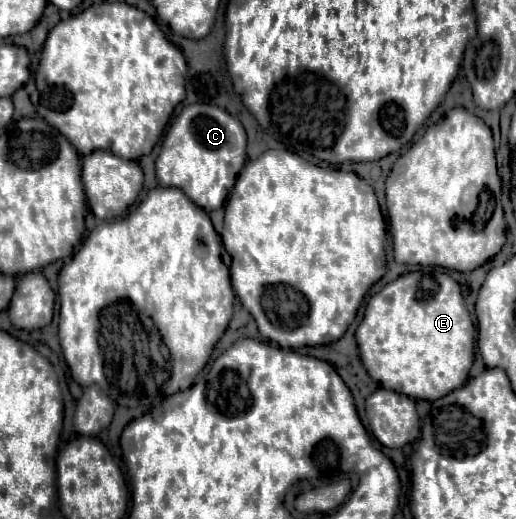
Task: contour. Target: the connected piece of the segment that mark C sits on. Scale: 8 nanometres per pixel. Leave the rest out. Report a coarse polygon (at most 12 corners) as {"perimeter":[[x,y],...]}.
{"perimeter":[[183,107],[155,161],[157,181],[195,205],[225,205],[245,163],[239,119]]}

